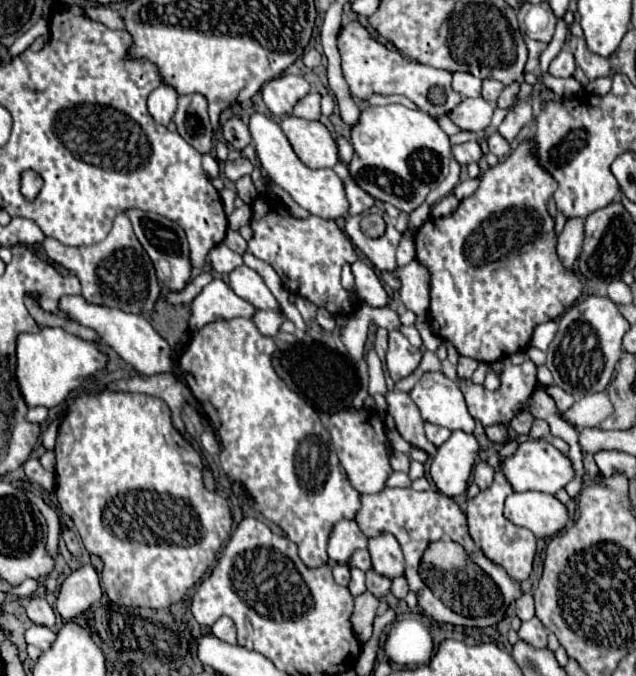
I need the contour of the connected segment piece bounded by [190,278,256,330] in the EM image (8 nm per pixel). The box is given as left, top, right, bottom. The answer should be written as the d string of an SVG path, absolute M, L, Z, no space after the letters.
M214 278L190 304L190 328L198 330L200 326L206 326L210 322L230 320L236 316L250 318L254 310L256 308L236 296L224 280Z

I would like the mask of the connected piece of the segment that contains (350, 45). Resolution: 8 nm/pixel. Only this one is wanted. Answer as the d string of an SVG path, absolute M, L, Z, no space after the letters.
M350 20L346 26L342 26L338 34L338 50L342 56L344 78L354 96L368 98L372 94L402 94L432 118L448 114L448 110L452 110L462 100L462 96L456 94L450 86L452 74L448 70L424 66L416 60L402 56L398 50L388 48L386 44L372 38L372 34L358 20Z

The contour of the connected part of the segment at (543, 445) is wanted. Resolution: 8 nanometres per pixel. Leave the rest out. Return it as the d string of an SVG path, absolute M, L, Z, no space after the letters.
M546 440L520 442L516 454L512 458L506 458L502 470L504 470L508 482L512 484L512 488L516 492L540 490L540 492L556 494L558 490L562 490L576 476L572 460L566 454L562 454L558 448L554 448L550 442L546 442Z

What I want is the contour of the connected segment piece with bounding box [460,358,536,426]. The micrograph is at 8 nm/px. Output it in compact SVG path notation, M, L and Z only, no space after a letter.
M508 358L504 360L504 374L500 376L500 390L496 390L496 392L488 392L484 386L472 384L472 380L460 380L460 388L462 388L462 394L466 398L470 414L476 420L480 420L484 426L510 422L520 412L526 398L534 392L534 386L536 386L536 366L534 366L534 362L524 360L520 366L514 366L514 364L510 364Z

